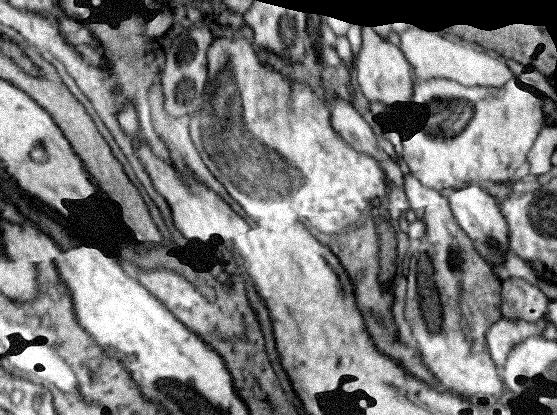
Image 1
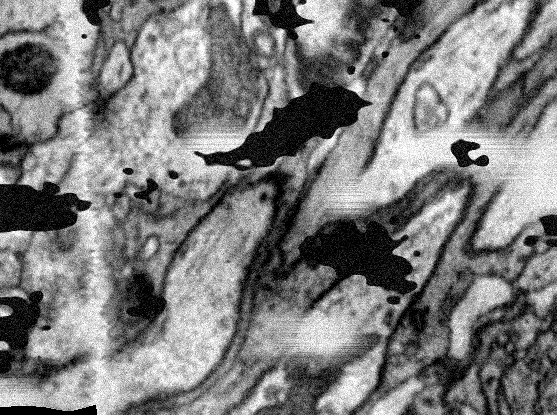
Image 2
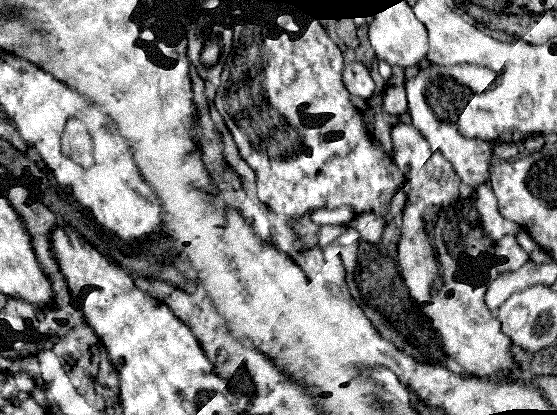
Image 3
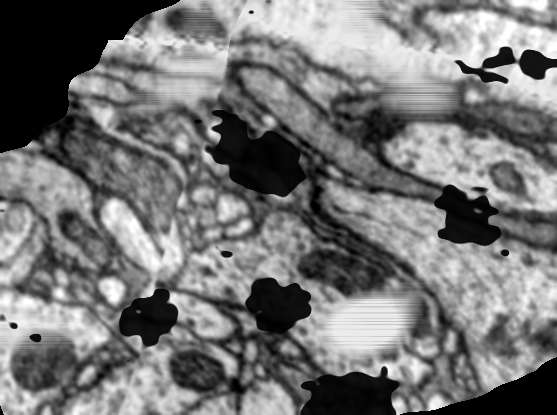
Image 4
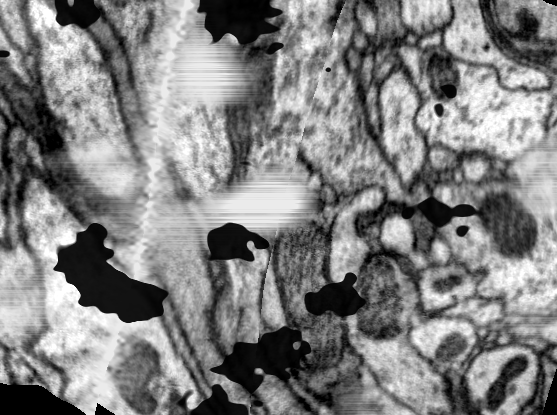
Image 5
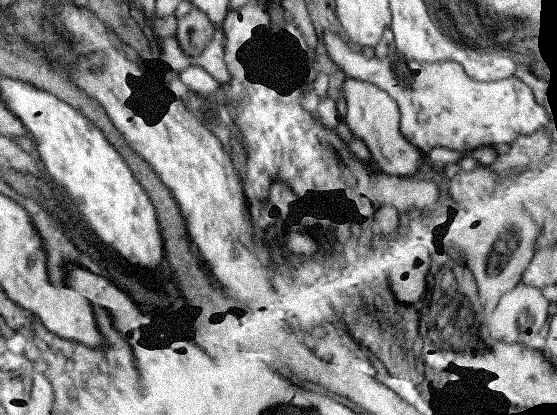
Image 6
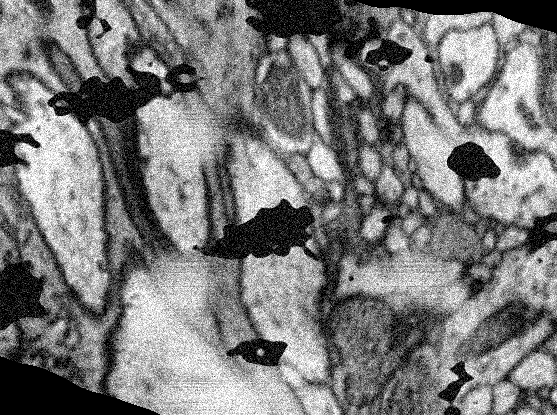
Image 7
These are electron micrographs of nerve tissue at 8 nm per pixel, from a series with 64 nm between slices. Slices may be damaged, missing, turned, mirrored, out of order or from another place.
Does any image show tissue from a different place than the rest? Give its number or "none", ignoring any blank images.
none

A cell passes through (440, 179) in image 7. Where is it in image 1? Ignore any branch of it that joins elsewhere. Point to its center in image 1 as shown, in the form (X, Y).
(479, 216)

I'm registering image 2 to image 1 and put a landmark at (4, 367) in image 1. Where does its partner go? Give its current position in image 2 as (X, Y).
(518, 301)

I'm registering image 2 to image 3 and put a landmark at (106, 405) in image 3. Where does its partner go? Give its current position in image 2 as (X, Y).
(399, 371)

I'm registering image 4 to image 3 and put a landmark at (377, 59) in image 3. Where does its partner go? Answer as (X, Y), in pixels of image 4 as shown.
(271, 374)

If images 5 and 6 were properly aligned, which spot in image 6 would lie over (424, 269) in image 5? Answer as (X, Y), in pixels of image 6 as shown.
(474, 246)

